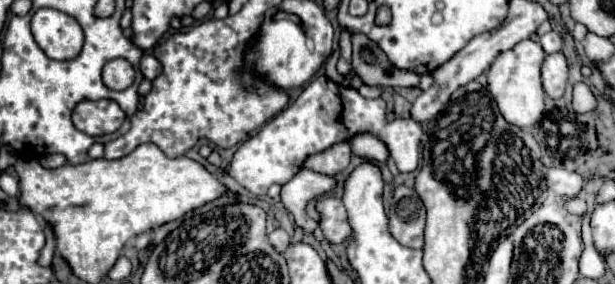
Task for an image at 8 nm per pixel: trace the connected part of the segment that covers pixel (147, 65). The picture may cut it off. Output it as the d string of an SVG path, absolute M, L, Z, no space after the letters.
M143 55L141 63L139 63L139 69L147 79L155 79L161 73L161 65L153 55Z

